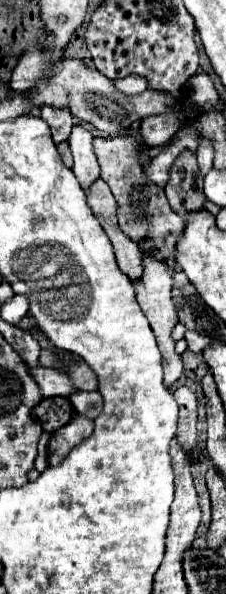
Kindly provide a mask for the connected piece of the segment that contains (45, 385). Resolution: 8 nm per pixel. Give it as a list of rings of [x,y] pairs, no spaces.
[[[29,368],[29,374],[35,378],[35,382],[39,384],[41,396],[71,396],[75,392],[75,388],[69,382],[69,376],[65,376],[65,372],[59,372],[57,368]]]

